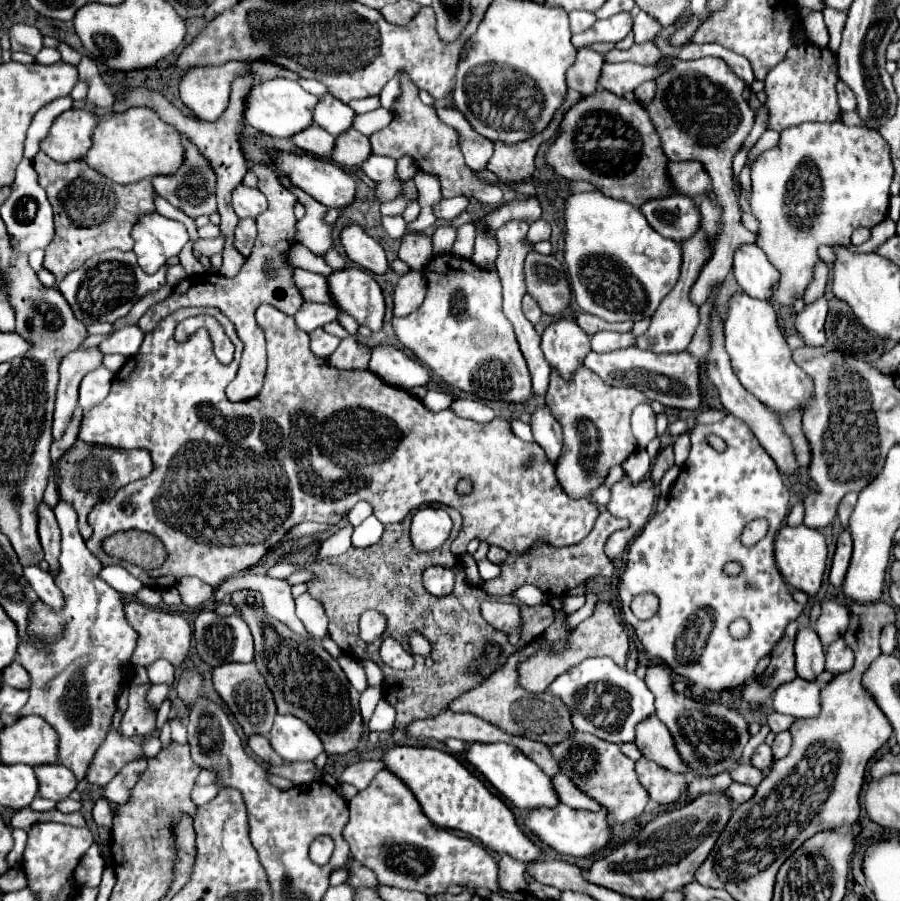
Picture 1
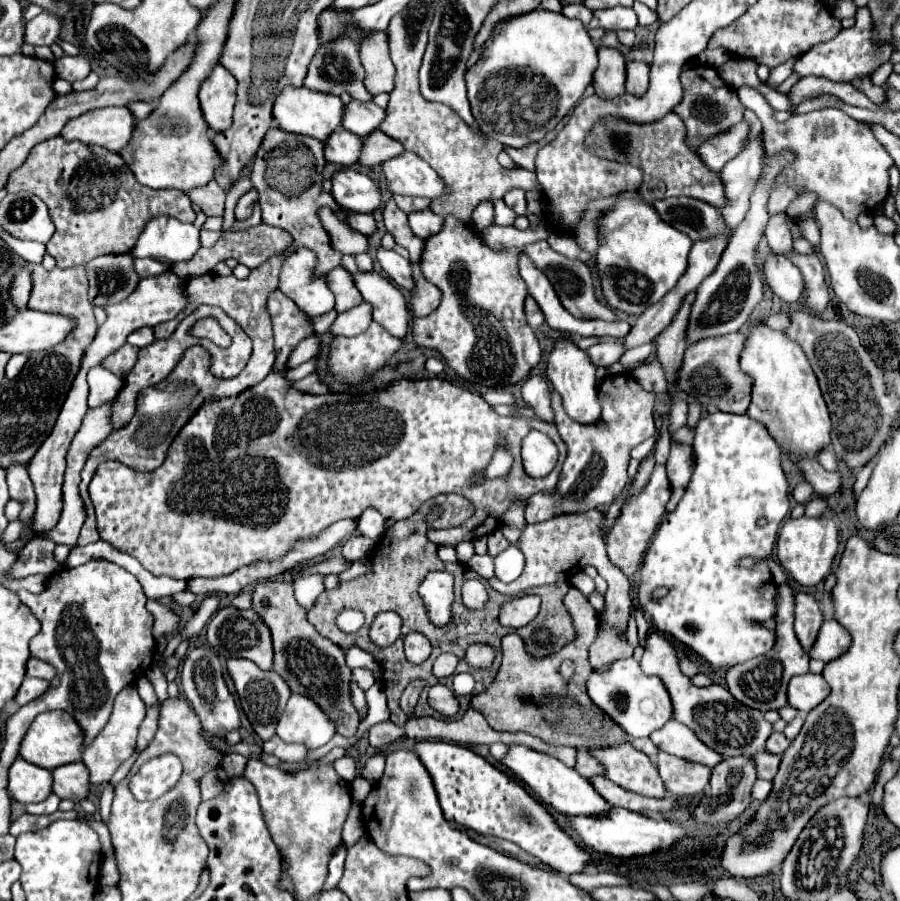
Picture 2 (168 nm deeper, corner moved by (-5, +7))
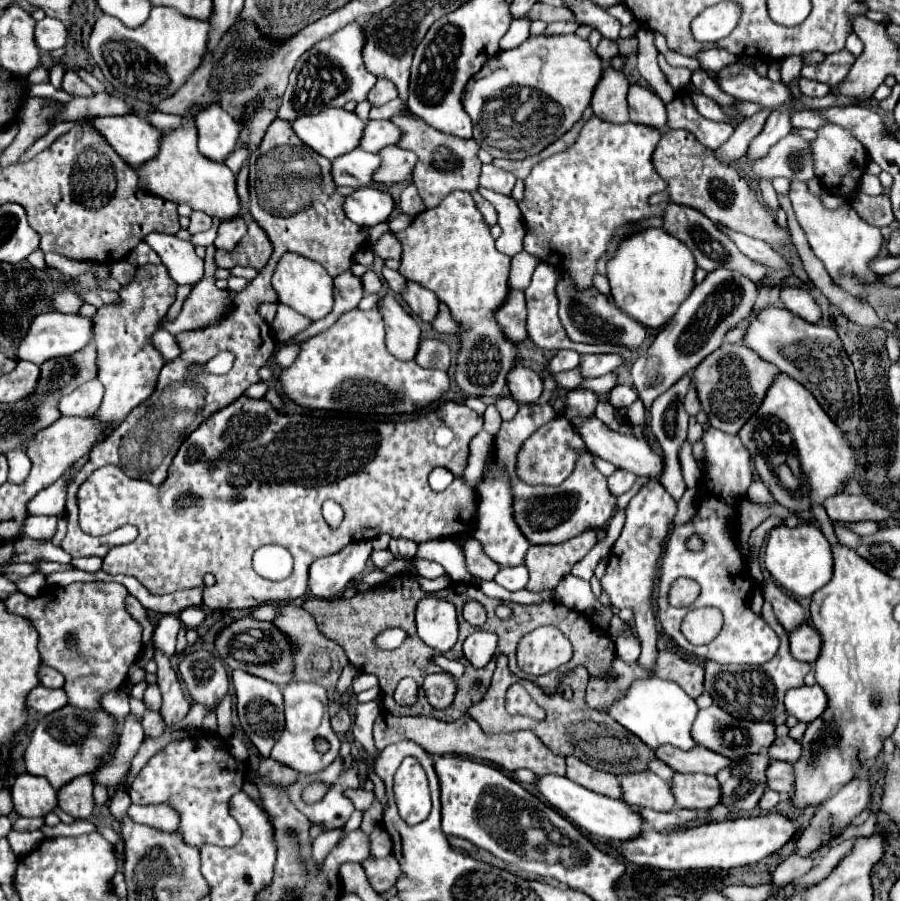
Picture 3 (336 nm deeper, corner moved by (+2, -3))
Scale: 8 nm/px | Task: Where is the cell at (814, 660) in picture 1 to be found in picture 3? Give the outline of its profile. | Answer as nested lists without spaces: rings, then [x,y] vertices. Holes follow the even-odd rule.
[[[767,581],[767,591],[765,597],[771,601],[773,611],[779,619],[779,623],[785,627],[785,631],[795,631],[799,625],[805,623],[805,609],[791,599],[789,595],[785,595],[773,581]]]

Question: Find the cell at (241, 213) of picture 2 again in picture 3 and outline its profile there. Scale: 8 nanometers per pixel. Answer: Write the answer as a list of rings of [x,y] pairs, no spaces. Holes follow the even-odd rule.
[[[237,217],[237,219],[225,219],[221,221],[219,225],[219,235],[215,239],[215,247],[217,249],[233,249],[239,239],[245,235],[247,231],[247,223],[243,221],[243,217]]]

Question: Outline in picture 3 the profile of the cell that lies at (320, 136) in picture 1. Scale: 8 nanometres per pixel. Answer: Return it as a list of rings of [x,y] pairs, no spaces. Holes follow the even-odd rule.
[[[355,147],[347,155],[339,155],[337,159],[331,161],[331,175],[335,185],[349,185],[357,189],[371,181],[371,175],[377,167],[379,167],[379,155]]]

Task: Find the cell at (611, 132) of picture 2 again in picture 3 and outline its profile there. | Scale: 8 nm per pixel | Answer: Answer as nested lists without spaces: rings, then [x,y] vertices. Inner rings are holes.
[[[667,129],[653,151],[653,167],[659,177],[667,183],[667,189],[657,193],[655,197],[665,203],[687,205],[711,221],[721,223],[733,231],[751,235],[755,239],[767,241],[771,245],[789,243],[789,233],[775,223],[775,217],[757,201],[753,189],[749,189],[747,181],[737,173],[735,167],[721,167],[717,159],[713,159],[713,151],[701,147],[697,139],[683,129]]]

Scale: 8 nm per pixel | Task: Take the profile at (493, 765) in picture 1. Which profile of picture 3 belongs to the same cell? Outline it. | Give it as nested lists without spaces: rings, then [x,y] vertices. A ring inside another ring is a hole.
[[[539,775],[535,779],[535,789],[539,791],[539,795],[545,799],[545,803],[553,809],[557,809],[567,821],[571,821],[577,829],[591,833],[591,835],[599,835],[603,839],[615,839],[615,841],[627,841],[637,837],[643,831],[643,821],[639,817],[639,813],[635,813],[627,803],[619,801],[619,799],[611,799],[599,793],[593,793],[577,783],[573,783],[567,777],[561,775]]]

